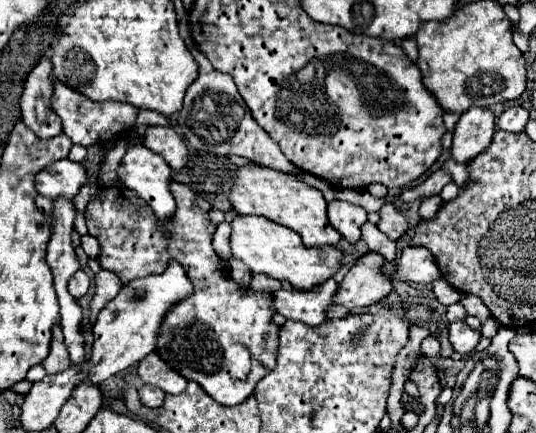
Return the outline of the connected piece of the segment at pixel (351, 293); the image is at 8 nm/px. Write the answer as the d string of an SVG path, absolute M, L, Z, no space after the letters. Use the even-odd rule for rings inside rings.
M367 251L347 271L343 283L337 289L335 305L347 309L369 307L383 301L391 293L391 281L383 273L385 257L375 251Z

